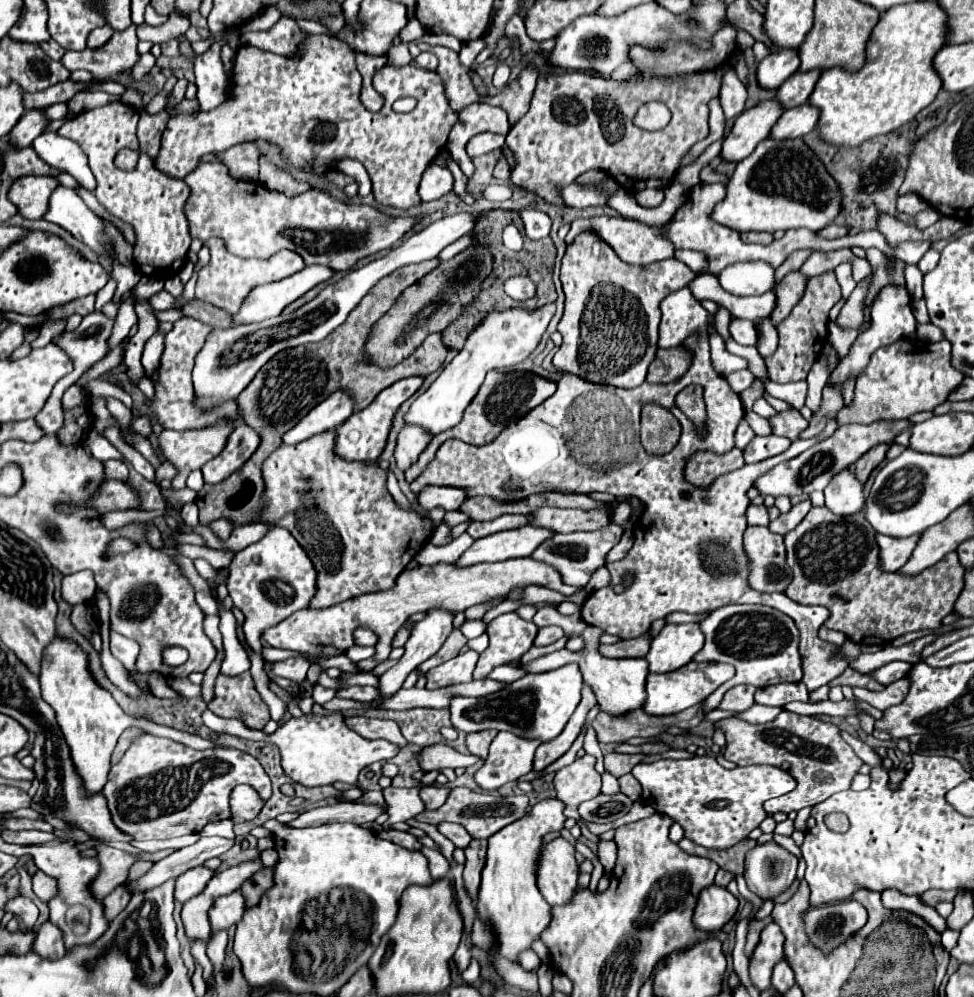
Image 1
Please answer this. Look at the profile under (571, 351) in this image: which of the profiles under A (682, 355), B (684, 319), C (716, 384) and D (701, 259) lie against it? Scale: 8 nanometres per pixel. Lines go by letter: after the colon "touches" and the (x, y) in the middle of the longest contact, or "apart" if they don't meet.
A: touches (650, 363)
B: touches (660, 311)
C: touches (579, 377)
D: touches (686, 264)

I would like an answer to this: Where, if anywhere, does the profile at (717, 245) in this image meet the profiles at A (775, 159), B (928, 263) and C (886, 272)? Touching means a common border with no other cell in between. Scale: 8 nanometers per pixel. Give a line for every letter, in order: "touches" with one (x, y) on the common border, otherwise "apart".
A: touches (718, 221)
B: touches (923, 255)
C: touches (886, 255)

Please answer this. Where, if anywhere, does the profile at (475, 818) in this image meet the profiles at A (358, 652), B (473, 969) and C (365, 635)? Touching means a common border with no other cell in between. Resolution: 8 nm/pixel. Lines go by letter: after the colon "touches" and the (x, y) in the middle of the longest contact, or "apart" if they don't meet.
A: apart
B: apart
C: apart

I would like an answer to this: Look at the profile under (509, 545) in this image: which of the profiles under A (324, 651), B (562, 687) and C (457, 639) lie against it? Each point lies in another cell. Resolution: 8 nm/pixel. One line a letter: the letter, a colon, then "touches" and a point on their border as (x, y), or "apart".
A: touches (492, 562)
B: apart
C: apart

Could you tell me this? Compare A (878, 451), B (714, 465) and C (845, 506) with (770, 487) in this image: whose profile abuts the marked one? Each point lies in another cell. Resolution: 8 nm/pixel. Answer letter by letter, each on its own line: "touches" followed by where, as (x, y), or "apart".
A: touches (867, 451)
B: apart
C: touches (834, 475)

